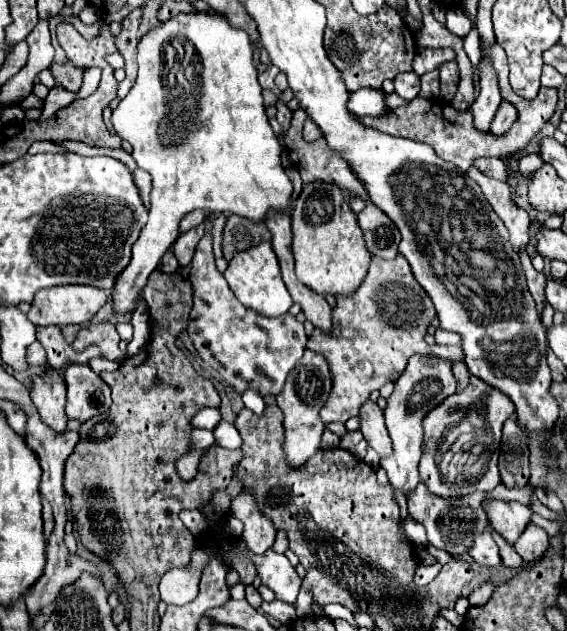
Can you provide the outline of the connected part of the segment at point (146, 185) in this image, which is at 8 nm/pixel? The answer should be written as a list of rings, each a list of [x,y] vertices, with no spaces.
[[[136,169],[134,171],[134,183],[140,191],[140,197],[144,201],[144,205],[147,209],[150,207],[150,191],[152,189],[152,179],[149,173],[146,173],[144,169]]]

